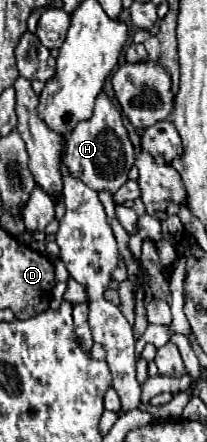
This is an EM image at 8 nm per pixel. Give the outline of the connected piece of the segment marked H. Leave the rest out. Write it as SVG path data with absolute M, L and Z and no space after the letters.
M99 93L95 99L95 111L91 119L79 121L77 127L67 137L65 165L75 177L79 177L91 189L95 191L109 189L111 193L115 193L127 181L127 173L133 167L133 161L135 149L127 137L121 113L105 93Z

